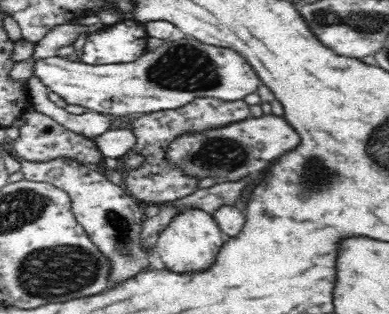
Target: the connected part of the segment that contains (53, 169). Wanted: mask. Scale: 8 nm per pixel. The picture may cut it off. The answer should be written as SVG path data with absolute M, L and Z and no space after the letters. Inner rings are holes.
M17 158L25 180L47 182L70 197L72 212L77 223L89 235L91 242L101 250L111 264L109 280L113 284L125 282L149 268L149 251L141 243L141 228L147 217L132 196L127 196L123 185L115 185L97 168L87 167L76 160L57 158L45 162L31 162Z

